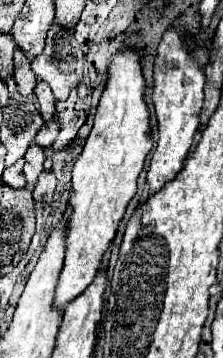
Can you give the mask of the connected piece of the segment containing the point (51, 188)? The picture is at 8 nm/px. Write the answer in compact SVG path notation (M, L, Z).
M43 171L39 175L39 181L33 189L33 199L35 201L43 201L43 203L49 203L53 199L53 193L55 193L55 185L57 185L57 179L51 171Z

